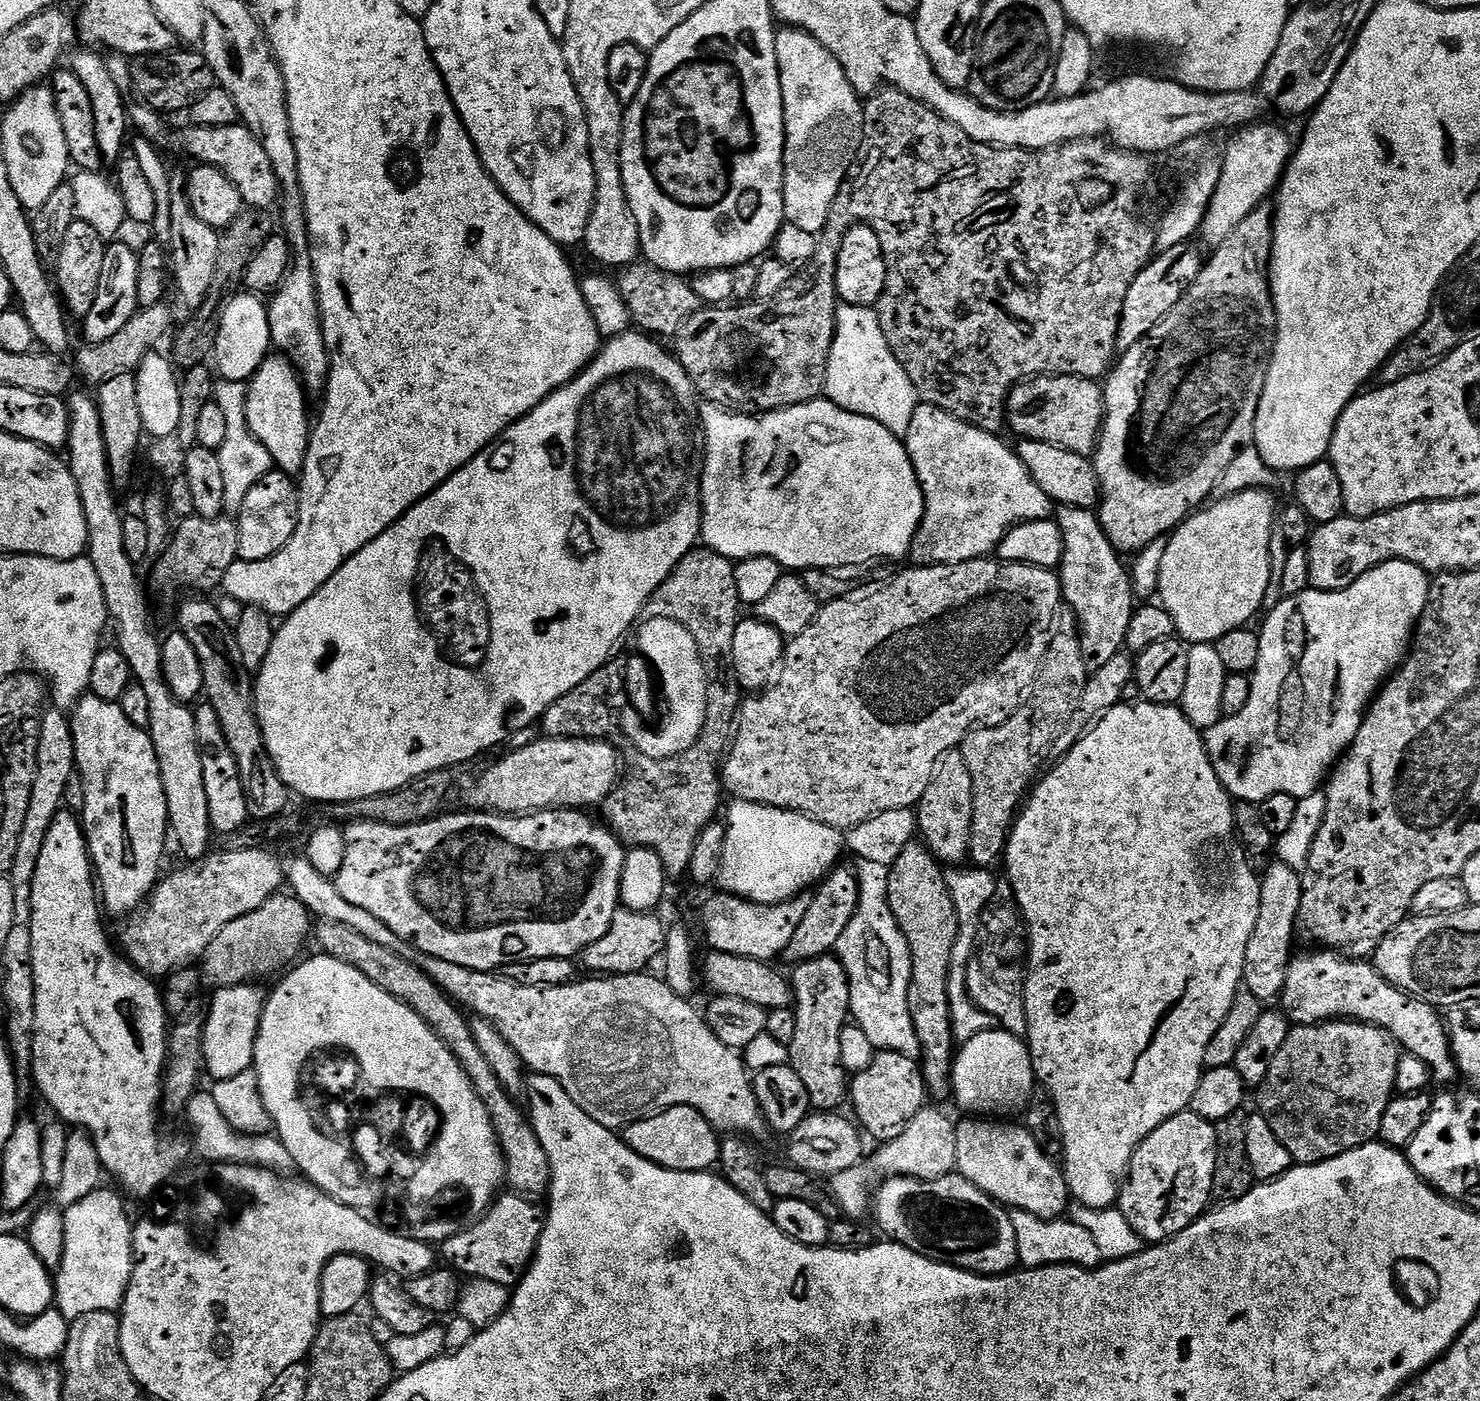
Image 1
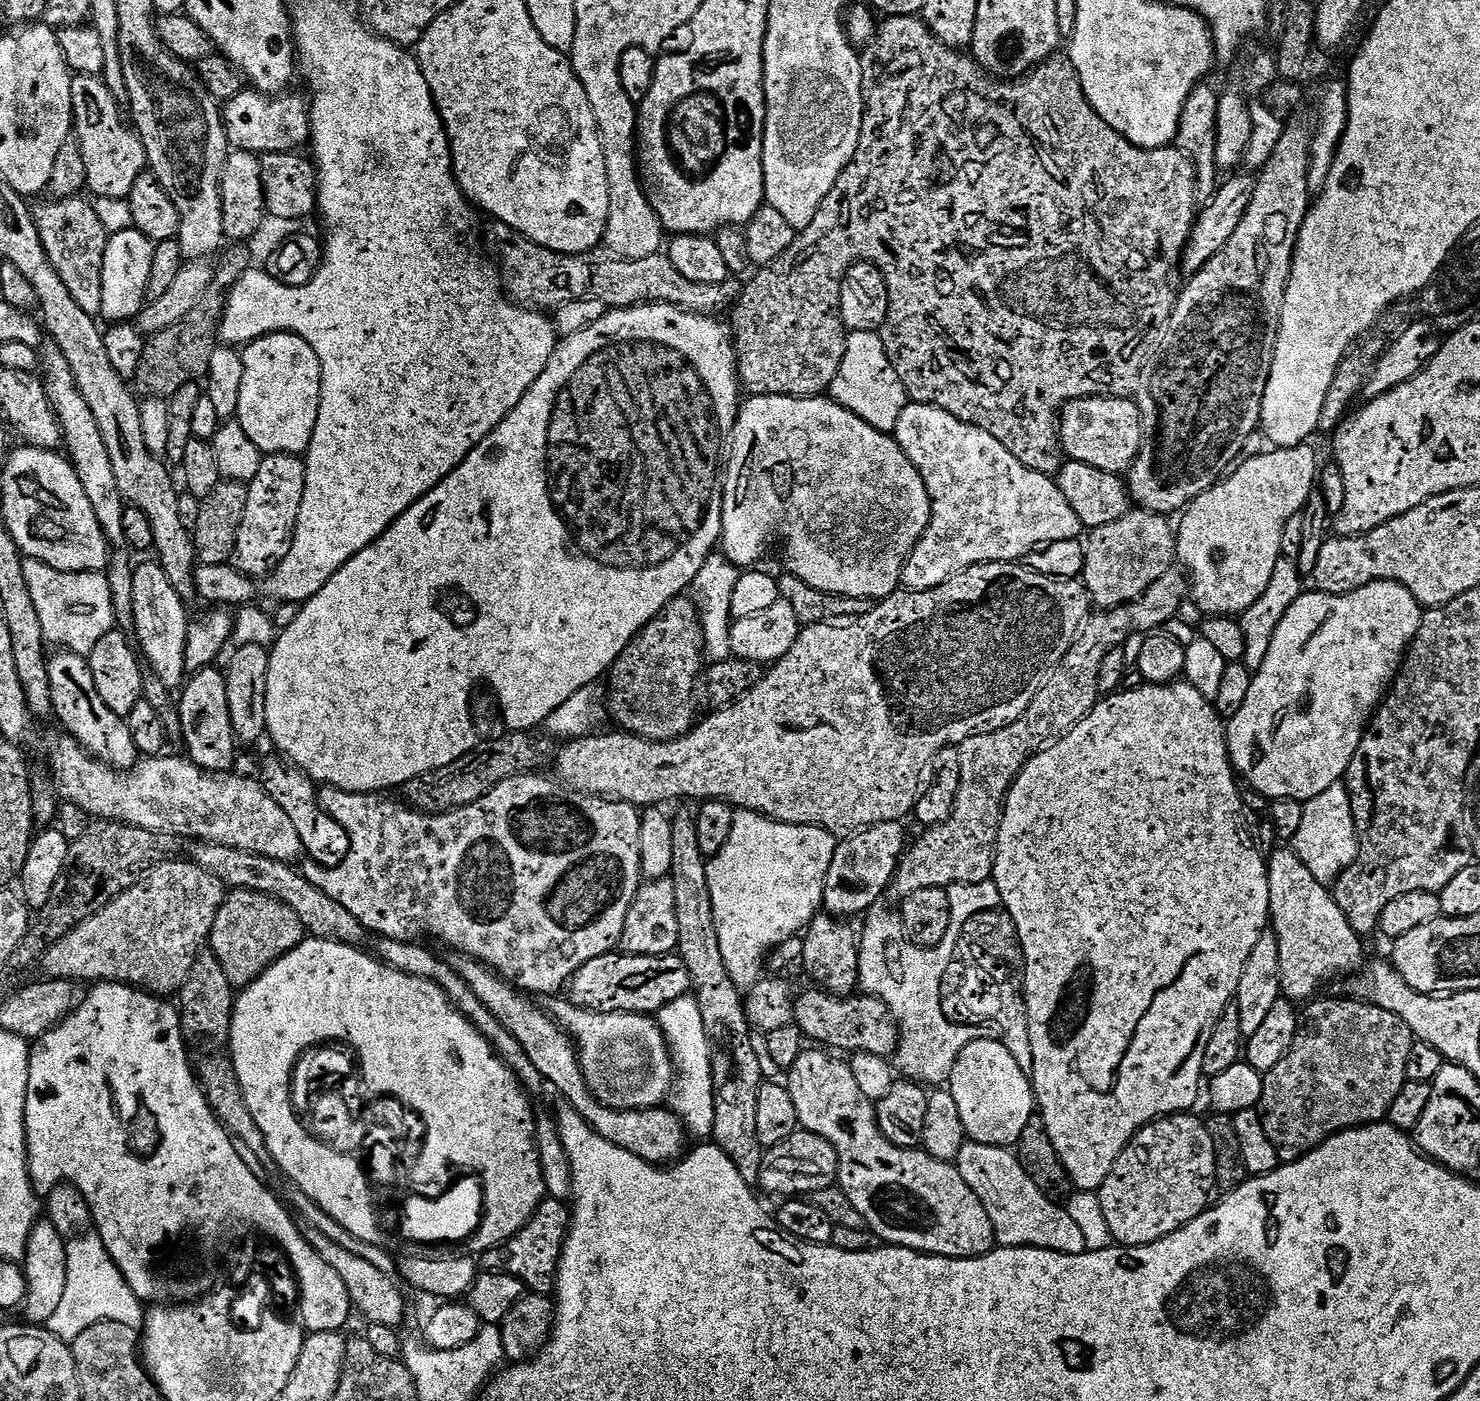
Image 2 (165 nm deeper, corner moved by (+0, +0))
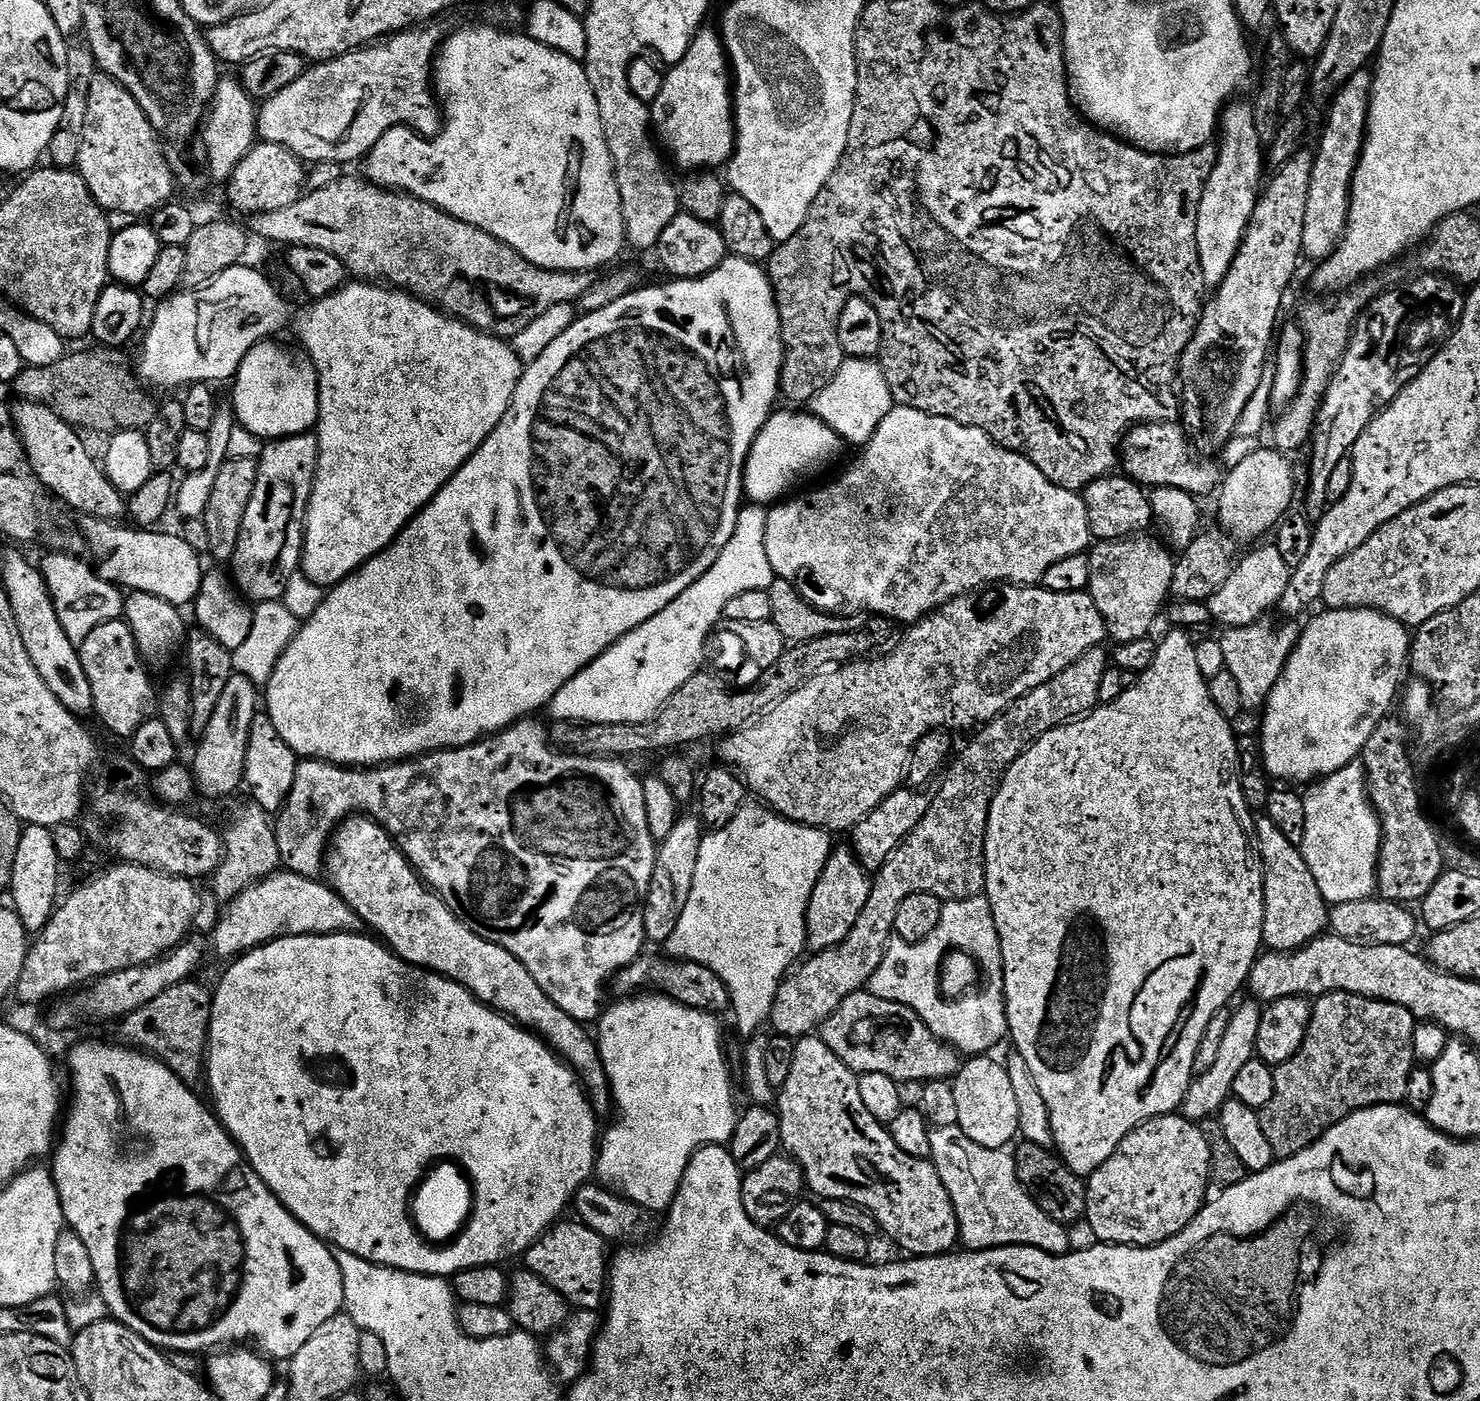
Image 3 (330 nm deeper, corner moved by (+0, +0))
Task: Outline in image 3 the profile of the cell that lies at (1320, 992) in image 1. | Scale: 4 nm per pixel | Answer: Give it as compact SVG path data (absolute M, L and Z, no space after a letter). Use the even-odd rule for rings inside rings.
M1266 814L1256 821L1256 842L1264 859L1263 947L1274 952L1295 952L1303 944L1325 935L1330 924L1330 905L1322 898L1322 890L1318 890L1318 882L1314 882L1314 874L1310 874L1310 866L1306 866L1306 858L1300 853L1298 845L1290 842L1290 838L1286 838L1286 834L1282 834L1282 830L1278 830Z

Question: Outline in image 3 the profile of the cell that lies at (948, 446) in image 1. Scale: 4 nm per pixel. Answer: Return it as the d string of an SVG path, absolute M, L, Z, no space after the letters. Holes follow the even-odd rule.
M894 406L890 414L882 418L876 433L868 439L867 444L863 445L862 452L864 456L858 457L837 480L832 480L829 484L806 493L805 496L793 495L767 509L766 558L770 558L772 571L779 579L796 582L802 574L813 576L814 579L829 584L838 595L856 607L853 609L863 610L865 613L876 612L872 614L893 622L901 620L904 626L911 626L928 613L943 608L954 598L975 593L985 586L996 586L1001 582L1021 586L1039 585L1044 579L1046 570L1050 570L1054 562L1062 562L1062 558L1087 553L1093 543L1094 537L1090 530L1083 495L1050 482L1050 478L1046 478L1046 474L1042 474L1038 466L1030 463L1025 456L1011 452L1009 448L1003 448L981 428L971 428L945 416L931 416L922 410Z

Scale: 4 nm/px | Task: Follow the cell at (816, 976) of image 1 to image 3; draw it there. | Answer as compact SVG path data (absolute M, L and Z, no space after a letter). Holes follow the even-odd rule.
M851 846L833 847L814 890L810 894L810 902L806 910L806 945L809 953L815 954L836 948L854 930L854 922L858 922L858 914L870 902L870 890L873 877L868 869L860 864L856 856L856 849Z

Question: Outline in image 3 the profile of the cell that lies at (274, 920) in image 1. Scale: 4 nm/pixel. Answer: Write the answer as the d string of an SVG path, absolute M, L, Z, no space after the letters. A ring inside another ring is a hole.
M245 802L232 816L228 829L223 829L224 857L210 880L210 890L227 906L242 890L254 886L267 876L281 871L282 865L278 854L278 838L273 817L262 806Z

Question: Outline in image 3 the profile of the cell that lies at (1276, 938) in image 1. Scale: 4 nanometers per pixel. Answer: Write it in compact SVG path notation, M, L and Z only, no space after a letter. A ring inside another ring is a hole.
M1251 1003L1244 1004L1240 1009L1232 1012L1230 1026L1226 1026L1226 1035L1222 1038L1222 1046L1214 1066L1210 1066L1210 1070L1199 1073L1189 1086L1188 1093L1184 1095L1184 1100L1179 1107L1185 1120L1204 1122L1207 1116L1215 1117L1220 1107L1232 1096L1234 1078L1238 1078L1242 1066L1246 1066L1246 1062L1250 1062L1256 1056L1258 1024L1262 1008L1259 1003Z

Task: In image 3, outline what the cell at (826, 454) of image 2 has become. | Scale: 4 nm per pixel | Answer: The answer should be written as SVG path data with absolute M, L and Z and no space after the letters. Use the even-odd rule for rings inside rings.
M792 410L796 412L773 411L768 421L762 426L758 438L754 438L754 446L748 455L748 461L744 463L744 494L751 503L761 506L772 506L781 498L787 497L793 491L792 487L803 478L807 472L820 472L831 460L840 456L842 441L838 433L830 430L826 422L822 422L813 416L808 410Z

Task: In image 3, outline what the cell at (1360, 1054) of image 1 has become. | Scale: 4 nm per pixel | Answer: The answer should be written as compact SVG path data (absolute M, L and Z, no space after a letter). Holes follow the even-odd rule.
M1327 992L1324 996L1315 997L1310 1026L1306 1030L1306 1042L1302 1042L1302 1050L1298 1050L1298 1054L1294 1054L1294 1058L1290 1058L1290 1062L1275 1065L1274 1098L1270 1098L1270 1102L1266 1102L1266 1106L1259 1109L1262 1130L1270 1141L1270 1150L1274 1150L1276 1157L1287 1158L1306 1150L1319 1136L1327 1134L1335 1124L1342 1122L1350 1114L1360 1112L1364 1108L1373 1108L1379 1104L1400 1104L1406 1101L1406 1082L1410 1082L1410 1074L1417 1063L1417 1058L1414 1054L1414 1030L1417 1023L1416 1017L1413 1016L1410 1010L1385 1000L1371 1000L1365 996L1350 994L1349 992Z

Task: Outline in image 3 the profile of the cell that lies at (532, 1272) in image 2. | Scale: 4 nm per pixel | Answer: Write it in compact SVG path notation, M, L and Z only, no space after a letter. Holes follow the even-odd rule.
M579 1222L564 1223L553 1224L536 1243L531 1244L522 1257L523 1267L538 1274L542 1282L550 1282L573 1309L599 1313L605 1307L606 1289L610 1284L609 1241Z

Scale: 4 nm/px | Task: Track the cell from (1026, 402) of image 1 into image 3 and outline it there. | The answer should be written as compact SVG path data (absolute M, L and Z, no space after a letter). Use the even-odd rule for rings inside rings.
M1183 423L1138 424L1129 428L1123 437L1122 472L1129 480L1135 480L1148 490L1177 488L1197 498L1208 496L1211 492L1213 495L1222 483L1221 465L1196 456L1195 450Z

